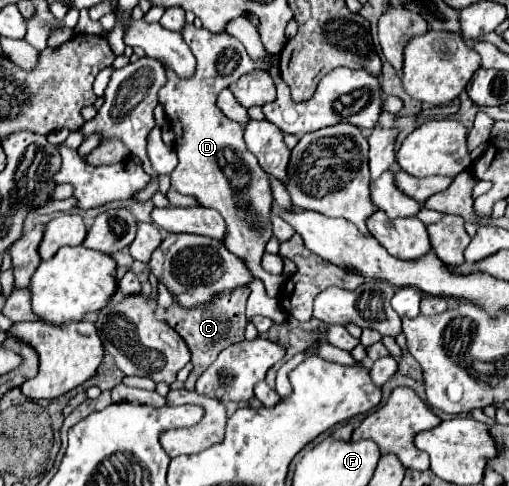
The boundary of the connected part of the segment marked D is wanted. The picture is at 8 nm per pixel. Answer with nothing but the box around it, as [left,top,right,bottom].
[158,23,284,297]

